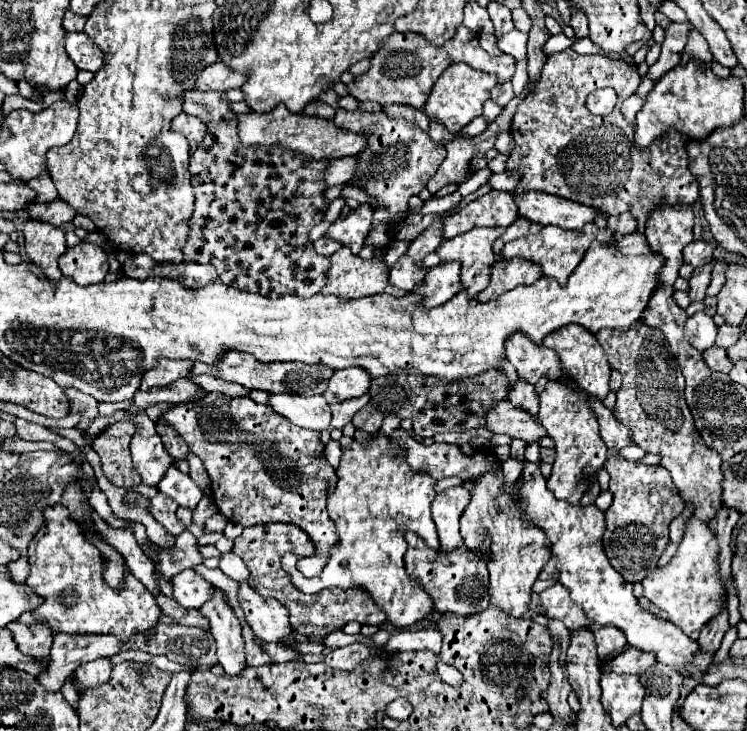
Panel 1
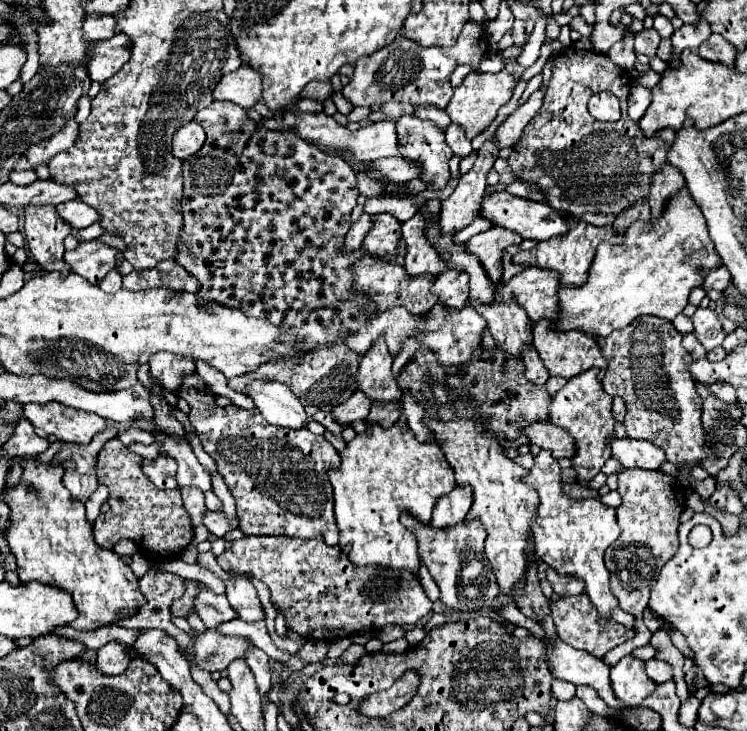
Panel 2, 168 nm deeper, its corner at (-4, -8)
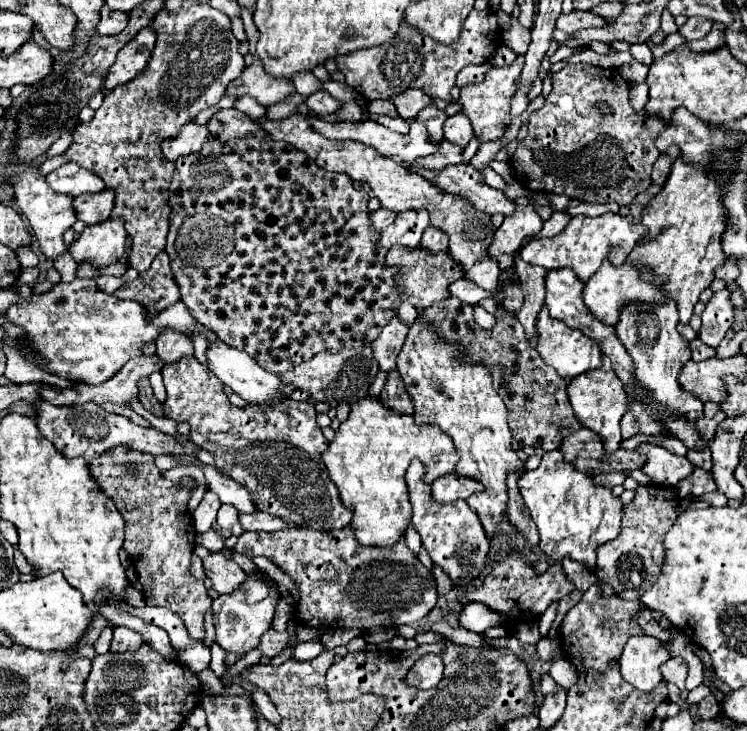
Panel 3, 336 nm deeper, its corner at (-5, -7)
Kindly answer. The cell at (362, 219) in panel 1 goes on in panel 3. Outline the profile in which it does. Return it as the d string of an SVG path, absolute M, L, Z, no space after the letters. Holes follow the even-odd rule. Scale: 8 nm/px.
M424 210L400 212L396 220L380 232L380 244L384 248L390 248L394 244L400 244L406 248L418 248L426 226L428 226L428 212Z

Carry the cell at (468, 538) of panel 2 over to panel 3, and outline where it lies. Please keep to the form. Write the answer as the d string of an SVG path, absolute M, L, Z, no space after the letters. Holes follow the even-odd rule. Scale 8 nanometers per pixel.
M414 460L406 472L406 484L410 494L410 504L412 504L412 526L422 536L422 546L430 554L432 562L450 576L456 588L480 586L484 580L486 558L490 548L490 542L484 534L480 518L464 500L456 500L452 504L434 502L430 496L430 486L426 486L422 478L424 478L424 466L422 462Z

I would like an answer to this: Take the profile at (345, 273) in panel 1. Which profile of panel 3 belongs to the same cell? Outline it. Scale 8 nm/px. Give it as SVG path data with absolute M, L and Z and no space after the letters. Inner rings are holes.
M392 246L386 254L386 264L388 266L398 266L400 274L404 276L404 284L402 284L402 300L406 302L412 302L418 310L430 306L432 302L438 302L438 300L444 300L448 298L448 286L462 278L462 268L452 262L452 258L448 256L448 252L440 252L440 254L428 254L426 250L422 248L416 248L416 250L410 250L410 248L404 248L404 246Z

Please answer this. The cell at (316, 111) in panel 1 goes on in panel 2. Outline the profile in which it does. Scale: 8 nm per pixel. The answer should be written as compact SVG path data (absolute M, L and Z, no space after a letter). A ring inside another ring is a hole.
M299 99L295 107L305 113L321 113L323 111L323 103L315 101L315 99Z

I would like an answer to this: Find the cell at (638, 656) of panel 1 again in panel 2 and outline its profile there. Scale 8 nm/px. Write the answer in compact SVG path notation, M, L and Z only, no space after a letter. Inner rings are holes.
M651 659L651 661L647 661L647 675L655 683L665 683L665 681L671 681L673 679L673 667L667 661Z

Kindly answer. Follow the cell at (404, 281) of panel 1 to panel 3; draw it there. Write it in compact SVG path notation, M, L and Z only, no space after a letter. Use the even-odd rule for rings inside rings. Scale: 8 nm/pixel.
M428 226L424 230L424 236L422 236L422 244L420 246L424 250L428 250L430 254L438 254L438 252L442 252L442 250L448 248L448 238L438 228Z

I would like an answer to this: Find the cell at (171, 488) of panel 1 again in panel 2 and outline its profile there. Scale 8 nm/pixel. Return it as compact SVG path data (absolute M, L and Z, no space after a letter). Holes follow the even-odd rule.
M209 511L205 517L203 517L203 523L205 527L215 535L215 537L223 537L225 533L233 531L239 527L239 519L227 519L227 515L221 511L221 513L213 513Z

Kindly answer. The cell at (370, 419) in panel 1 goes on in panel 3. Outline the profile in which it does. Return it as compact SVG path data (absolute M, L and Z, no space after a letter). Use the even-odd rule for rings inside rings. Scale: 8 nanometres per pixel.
M398 370L388 372L388 380L386 380L386 386L380 394L380 402L386 408L396 410L398 414L412 414L414 412L414 406L406 394L406 388L404 388L404 382L400 380Z

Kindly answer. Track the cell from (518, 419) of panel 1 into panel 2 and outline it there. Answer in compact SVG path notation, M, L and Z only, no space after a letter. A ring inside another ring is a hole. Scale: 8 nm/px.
M535 423L527 429L523 429L523 433L529 437L531 443L539 445L541 449L547 449L547 451L553 451L553 457L555 459L571 459L575 455L575 445L573 445L573 437L553 425L553 423Z

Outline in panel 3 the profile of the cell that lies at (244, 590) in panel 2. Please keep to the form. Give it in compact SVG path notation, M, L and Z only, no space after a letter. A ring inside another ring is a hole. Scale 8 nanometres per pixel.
M216 552L204 558L204 572L212 580L212 588L218 594L234 592L248 578L234 560L228 560Z

